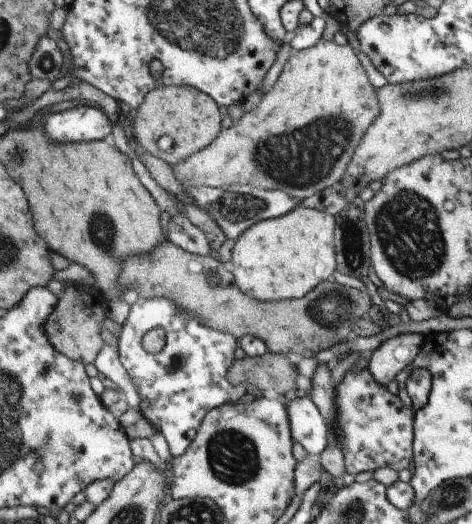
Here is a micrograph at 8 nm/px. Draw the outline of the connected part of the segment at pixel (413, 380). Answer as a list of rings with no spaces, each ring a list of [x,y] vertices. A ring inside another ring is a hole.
[[[367,368],[349,370],[341,383],[334,386],[334,402],[337,415],[336,426],[330,429],[335,445],[344,455],[346,471],[354,476],[361,471],[392,467],[396,472],[412,467],[415,411],[427,404],[432,388],[432,377],[427,369],[414,369],[407,378],[407,394],[411,407],[405,407],[401,398],[391,393],[387,386],[373,379]]]

